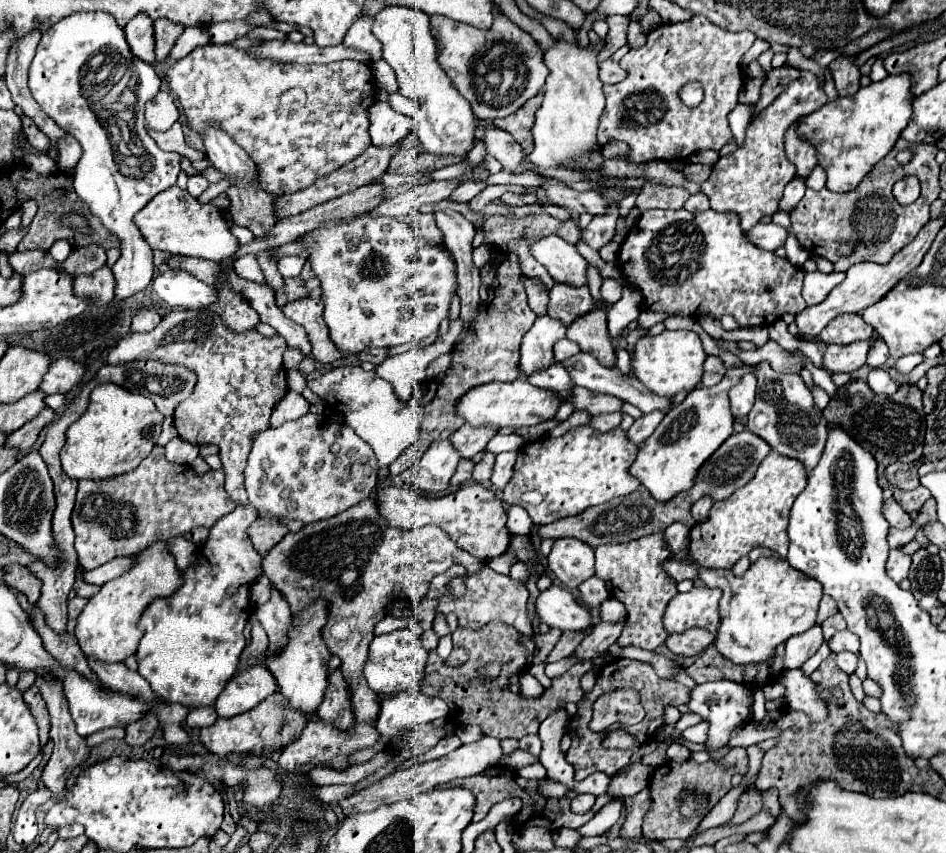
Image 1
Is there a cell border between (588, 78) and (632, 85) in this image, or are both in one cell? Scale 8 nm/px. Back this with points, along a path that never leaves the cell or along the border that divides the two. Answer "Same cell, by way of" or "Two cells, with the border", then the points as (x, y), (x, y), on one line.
Two cells, with the border (602, 147), (600, 139), (598, 139), (597, 130), (601, 123), (601, 116), (606, 108), (606, 96), (603, 94), (604, 85)

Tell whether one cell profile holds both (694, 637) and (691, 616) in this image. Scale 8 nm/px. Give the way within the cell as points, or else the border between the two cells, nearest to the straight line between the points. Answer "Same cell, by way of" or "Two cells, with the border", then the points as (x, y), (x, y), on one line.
Two cells, with the border (668, 634), (681, 633), (685, 630), (689, 630), (689, 628), (697, 627), (708, 630), (711, 634), (715, 635)

